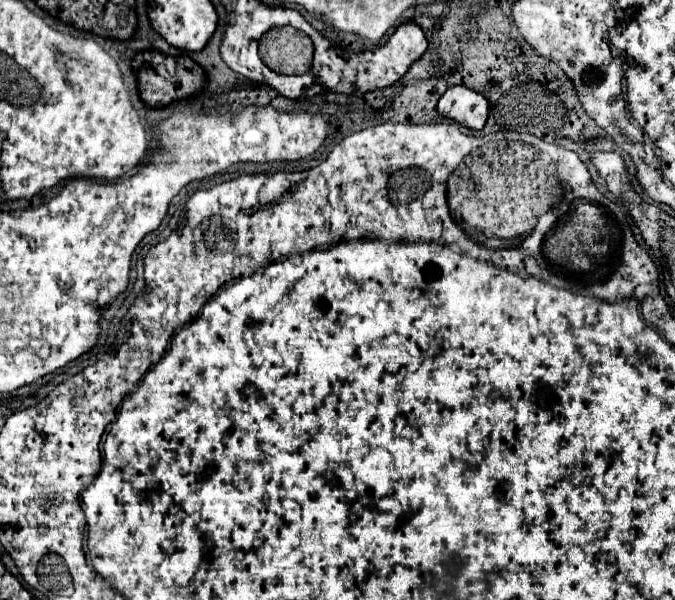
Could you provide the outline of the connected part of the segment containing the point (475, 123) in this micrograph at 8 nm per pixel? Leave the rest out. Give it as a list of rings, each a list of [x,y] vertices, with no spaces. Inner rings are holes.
[[[466,86],[448,88],[438,102],[438,112],[442,116],[456,120],[458,124],[462,124],[470,130],[484,128],[488,110],[490,110],[488,100],[482,94],[478,94]]]

